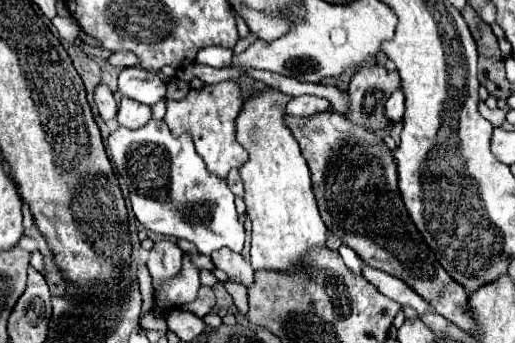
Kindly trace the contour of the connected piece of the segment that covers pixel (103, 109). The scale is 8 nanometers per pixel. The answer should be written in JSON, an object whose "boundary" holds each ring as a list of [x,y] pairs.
{"boundary":[[[99,84],[99,86],[95,88],[95,104],[97,104],[99,114],[101,114],[101,118],[103,118],[105,122],[111,120],[111,118],[117,114],[117,102],[115,102],[113,92],[109,90],[107,84]]]}

